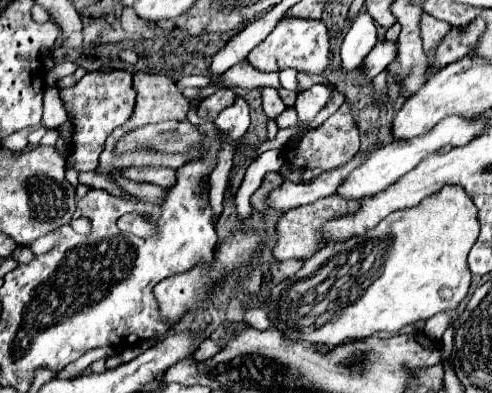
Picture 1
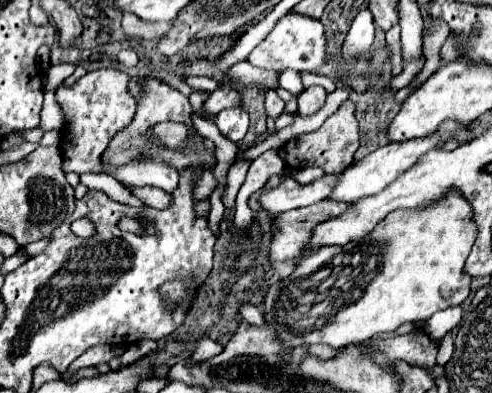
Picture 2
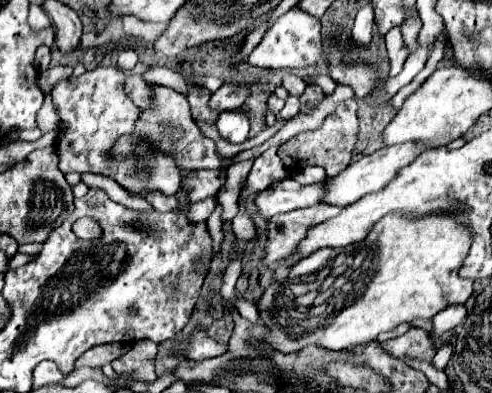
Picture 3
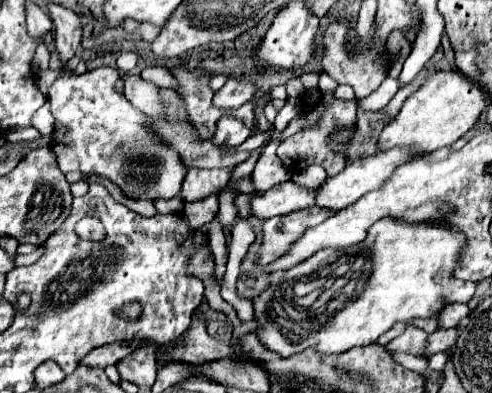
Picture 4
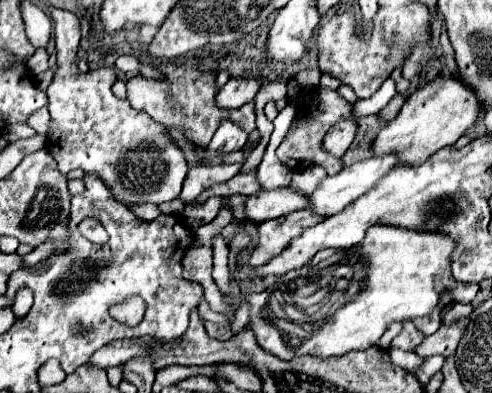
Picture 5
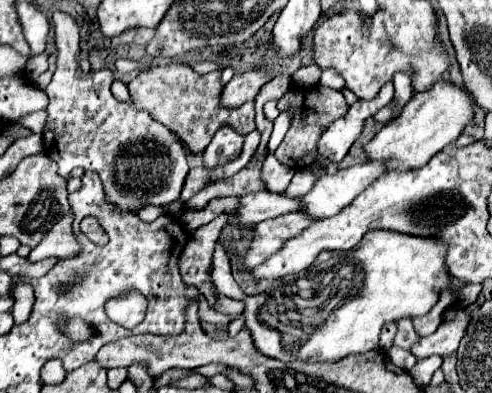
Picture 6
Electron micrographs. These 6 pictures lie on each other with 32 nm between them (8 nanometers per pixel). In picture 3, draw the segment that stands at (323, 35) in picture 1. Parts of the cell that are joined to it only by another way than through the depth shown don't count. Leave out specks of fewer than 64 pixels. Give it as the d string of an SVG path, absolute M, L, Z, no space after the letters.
M300 4L292 6L288 12L284 12L266 32L262 42L254 48L254 52L248 56L248 62L252 66L260 68L272 68L272 70L298 70L306 66L314 66L316 60L322 56L322 36L320 36L320 20L310 16L300 8Z

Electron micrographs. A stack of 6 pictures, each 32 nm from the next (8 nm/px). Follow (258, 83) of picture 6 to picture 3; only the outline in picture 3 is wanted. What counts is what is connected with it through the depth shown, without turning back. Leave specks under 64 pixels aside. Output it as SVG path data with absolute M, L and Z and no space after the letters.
M226 82L220 90L212 94L212 108L224 112L224 110L236 110L240 108L246 98L250 96L250 88L246 84L236 84L236 82Z

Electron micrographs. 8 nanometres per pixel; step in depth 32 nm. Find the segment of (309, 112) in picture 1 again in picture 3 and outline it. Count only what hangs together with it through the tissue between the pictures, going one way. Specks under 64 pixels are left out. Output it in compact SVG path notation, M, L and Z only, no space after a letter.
M308 86L306 92L300 96L300 104L302 104L302 112L308 114L310 110L314 110L320 102L324 100L324 92L320 90L320 86Z

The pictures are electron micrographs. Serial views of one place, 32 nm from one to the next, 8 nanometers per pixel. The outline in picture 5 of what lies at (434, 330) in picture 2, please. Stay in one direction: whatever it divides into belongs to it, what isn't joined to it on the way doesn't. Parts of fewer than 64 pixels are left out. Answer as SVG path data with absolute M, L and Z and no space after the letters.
M457 302L449 304L441 312L442 324L444 323L446 325L450 325L453 324L459 318L468 317L472 310L467 309L467 307L463 307L463 304Z

